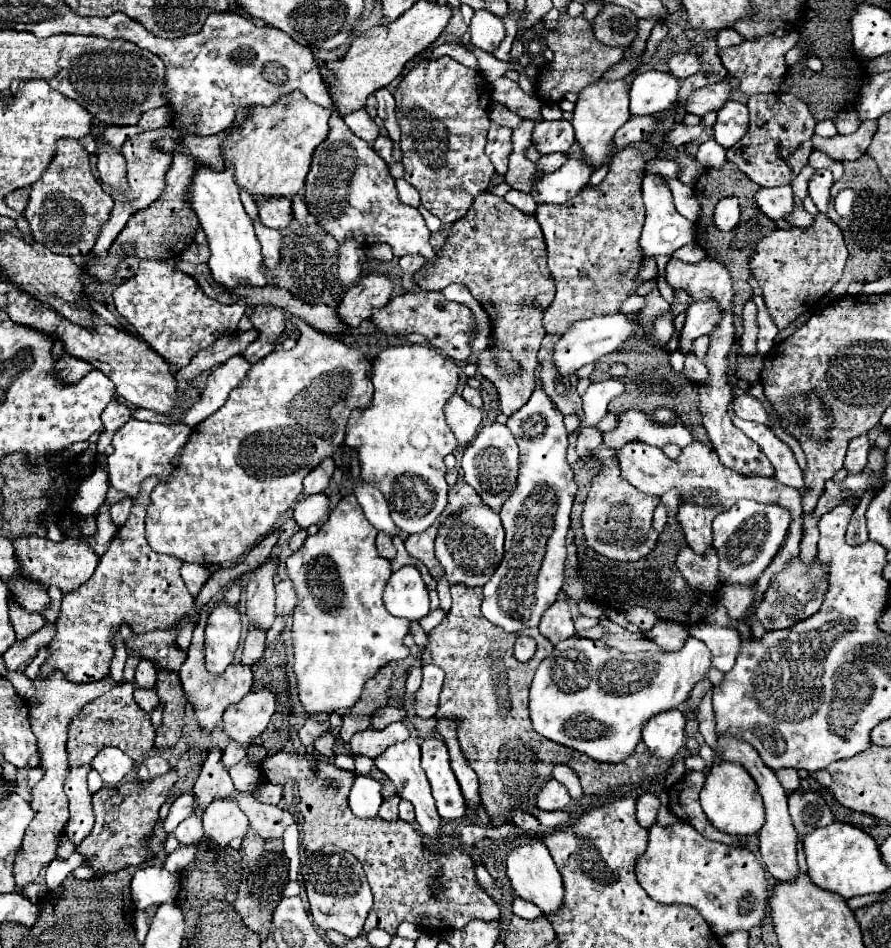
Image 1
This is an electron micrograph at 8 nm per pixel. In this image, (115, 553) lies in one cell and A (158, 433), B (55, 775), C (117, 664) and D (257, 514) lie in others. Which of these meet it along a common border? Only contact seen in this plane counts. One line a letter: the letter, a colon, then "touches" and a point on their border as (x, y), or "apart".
A: touches (145, 478)
B: touches (70, 681)
C: touches (112, 650)
D: touches (145, 534)

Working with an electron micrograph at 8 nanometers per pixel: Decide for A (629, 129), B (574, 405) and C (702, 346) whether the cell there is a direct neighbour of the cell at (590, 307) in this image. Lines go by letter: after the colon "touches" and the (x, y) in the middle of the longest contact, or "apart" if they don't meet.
A: touches (624, 147)
B: touches (553, 333)
C: apart

